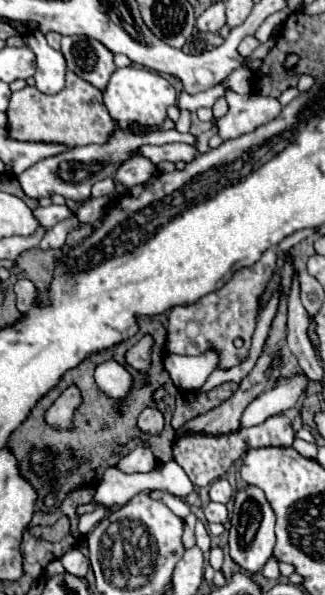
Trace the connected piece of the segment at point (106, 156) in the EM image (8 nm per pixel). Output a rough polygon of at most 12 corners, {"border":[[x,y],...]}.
{"border":[[175,128],[147,136],[113,130],[105,144],[87,144],[45,158],[19,178],[29,198],[91,198],[97,180],[145,144],[197,136]]}

